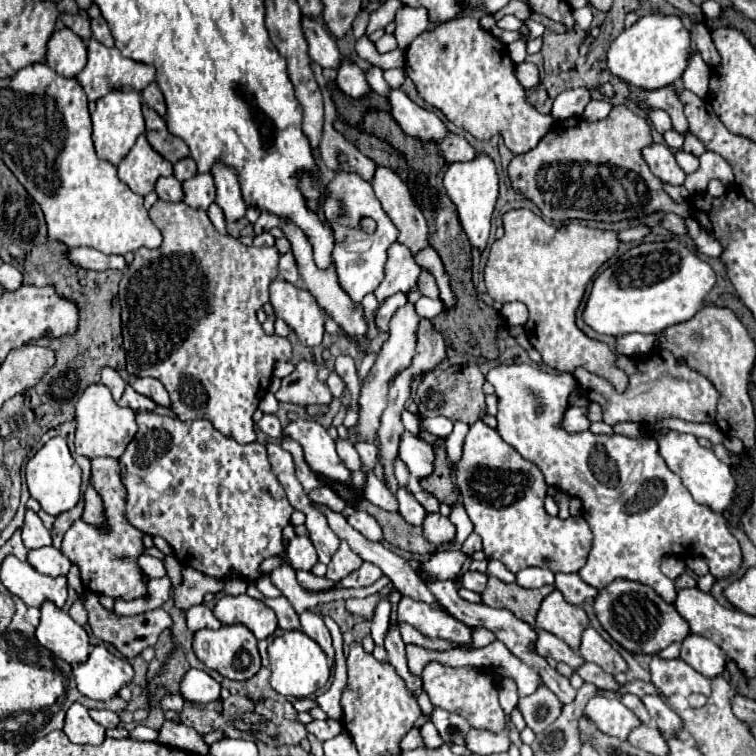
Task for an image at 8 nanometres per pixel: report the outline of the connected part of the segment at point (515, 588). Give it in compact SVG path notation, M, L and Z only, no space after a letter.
M489 578L487 588L481 594L481 598L483 598L483 604L491 608L505 608L513 612L519 620L533 626L543 598L551 594L553 590L555 586L527 590L527 588L521 588L519 584L503 584L497 578Z

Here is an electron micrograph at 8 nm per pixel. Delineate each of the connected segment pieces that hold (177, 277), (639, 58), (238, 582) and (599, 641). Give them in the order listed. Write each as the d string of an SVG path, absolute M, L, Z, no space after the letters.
M157 200L149 216L161 230L163 244L155 250L139 248L119 284L127 372L135 378L159 380L169 392L171 410L179 420L205 418L239 444L255 442L251 416L269 390L275 362L291 358L289 340L267 336L257 320L257 310L269 302L269 284L277 276L279 250L275 246L243 246L233 236L219 234L205 210L189 208L185 202Z
M647 14L639 18L631 28L623 30L623 34L611 44L607 58L609 58L609 70L613 76L625 80L635 88L657 90L657 88L675 84L683 76L689 64L691 52L693 52L691 34L683 26L679 16Z
M233 578L233 580L225 582L225 594L239 596L239 594L245 594L245 590L247 590L247 582L241 578Z
M591 626L583 632L583 642L581 642L579 652L587 662L595 662L607 674L615 676L619 672L623 672L623 674L629 672L629 668L627 668L625 660L621 658L621 654L609 642L605 642Z

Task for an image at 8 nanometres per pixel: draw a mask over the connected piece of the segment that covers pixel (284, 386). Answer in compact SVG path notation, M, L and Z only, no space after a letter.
M301 360L295 370L281 380L281 388L275 398L279 402L291 402L297 406L331 404L333 396L325 382L317 378L319 364L315 360Z

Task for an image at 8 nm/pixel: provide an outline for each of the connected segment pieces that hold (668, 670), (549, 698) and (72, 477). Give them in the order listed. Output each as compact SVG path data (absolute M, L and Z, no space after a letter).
M653 656L651 664L651 682L657 686L659 694L663 696L689 696L693 692L701 692L705 696L709 696L711 692L711 680L701 676L699 672L693 672L693 668L689 668L689 664L685 664L681 658L673 658L673 660L665 660L661 656Z
M541 684L531 696L519 698L517 708L521 710L527 726L539 734L543 732L549 724L553 724L557 720L557 716L561 714L563 704L559 702L559 698L545 686Z
M61 436L51 438L29 462L25 468L25 478L27 478L27 488L31 498L35 498L41 508L51 514L51 516L59 516L61 512L71 510L79 498L81 498L81 468L79 464L73 460L67 442Z

